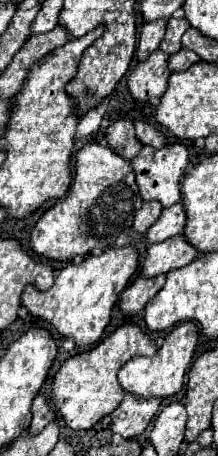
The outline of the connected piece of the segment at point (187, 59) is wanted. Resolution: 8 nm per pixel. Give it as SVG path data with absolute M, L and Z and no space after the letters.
M180 49L178 53L170 55L170 63L168 63L168 69L174 73L174 71L186 71L188 67L192 67L194 63L198 63L200 57L194 53L194 51L188 51L188 49Z

